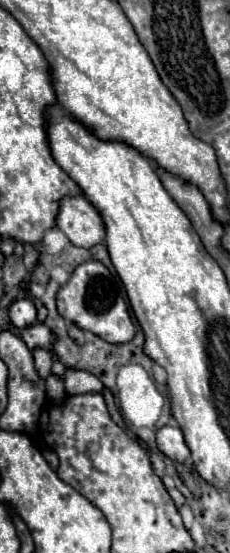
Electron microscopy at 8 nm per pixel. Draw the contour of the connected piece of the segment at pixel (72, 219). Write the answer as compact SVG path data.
M84 196L64 198L56 218L56 226L68 236L74 246L82 248L92 248L104 242L106 236L100 212Z

